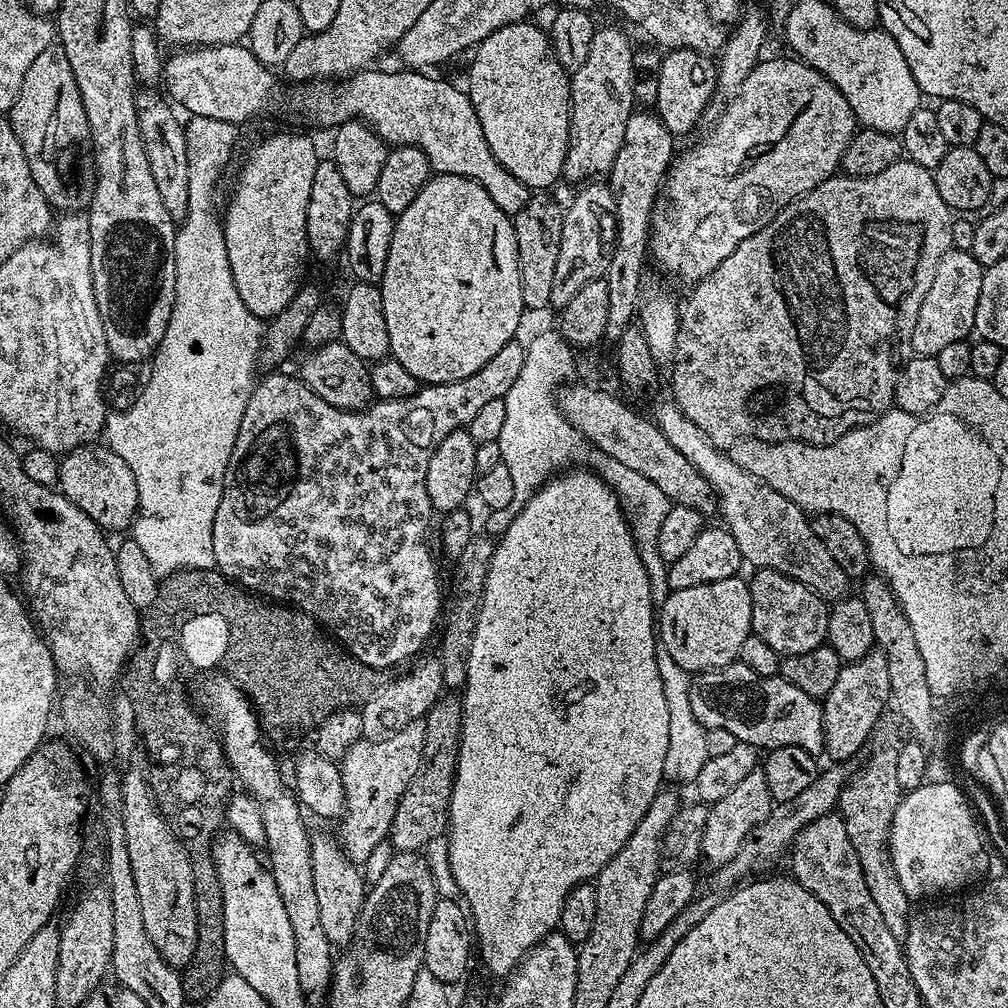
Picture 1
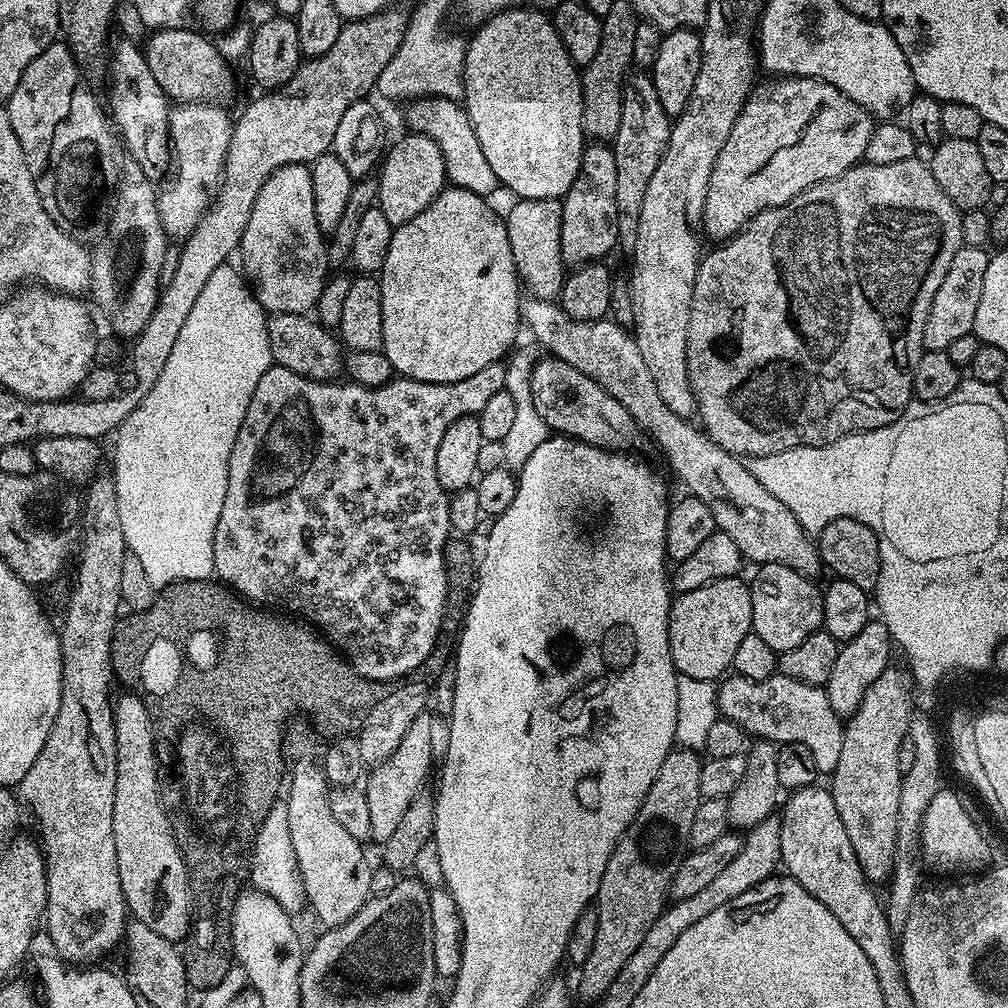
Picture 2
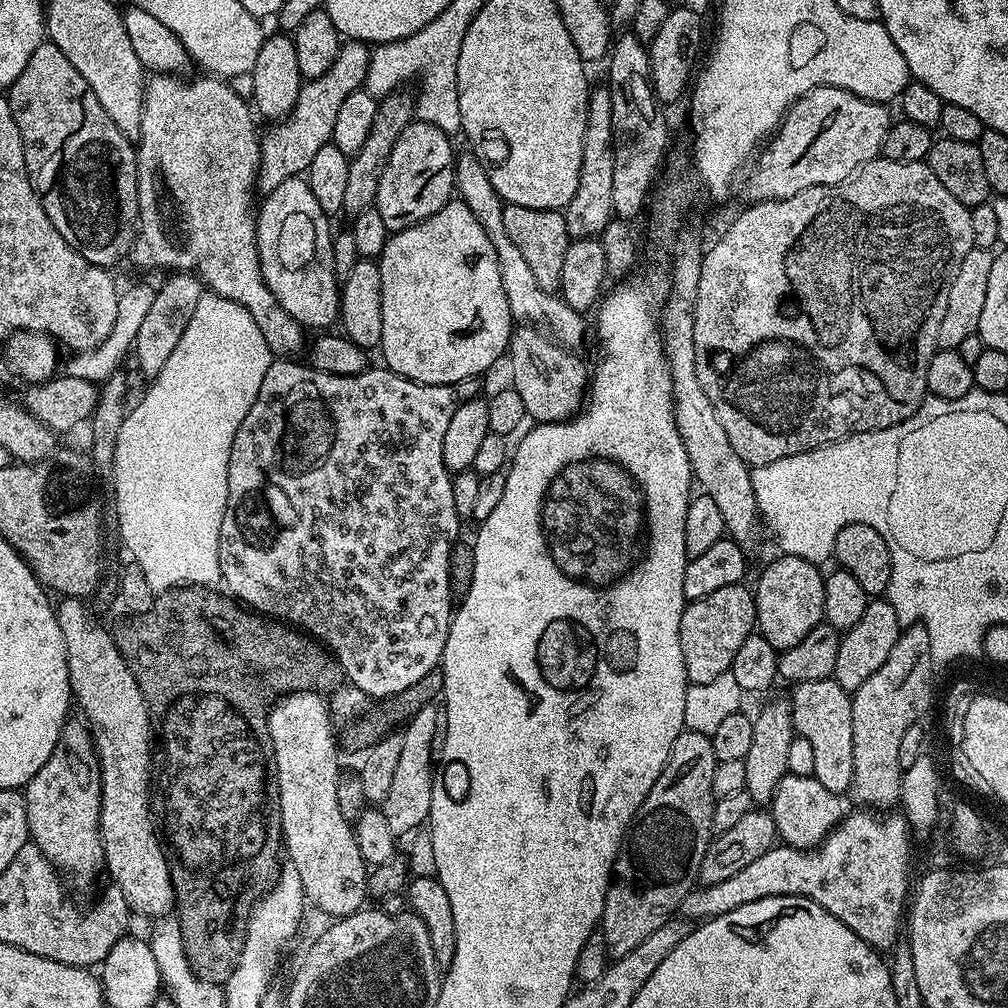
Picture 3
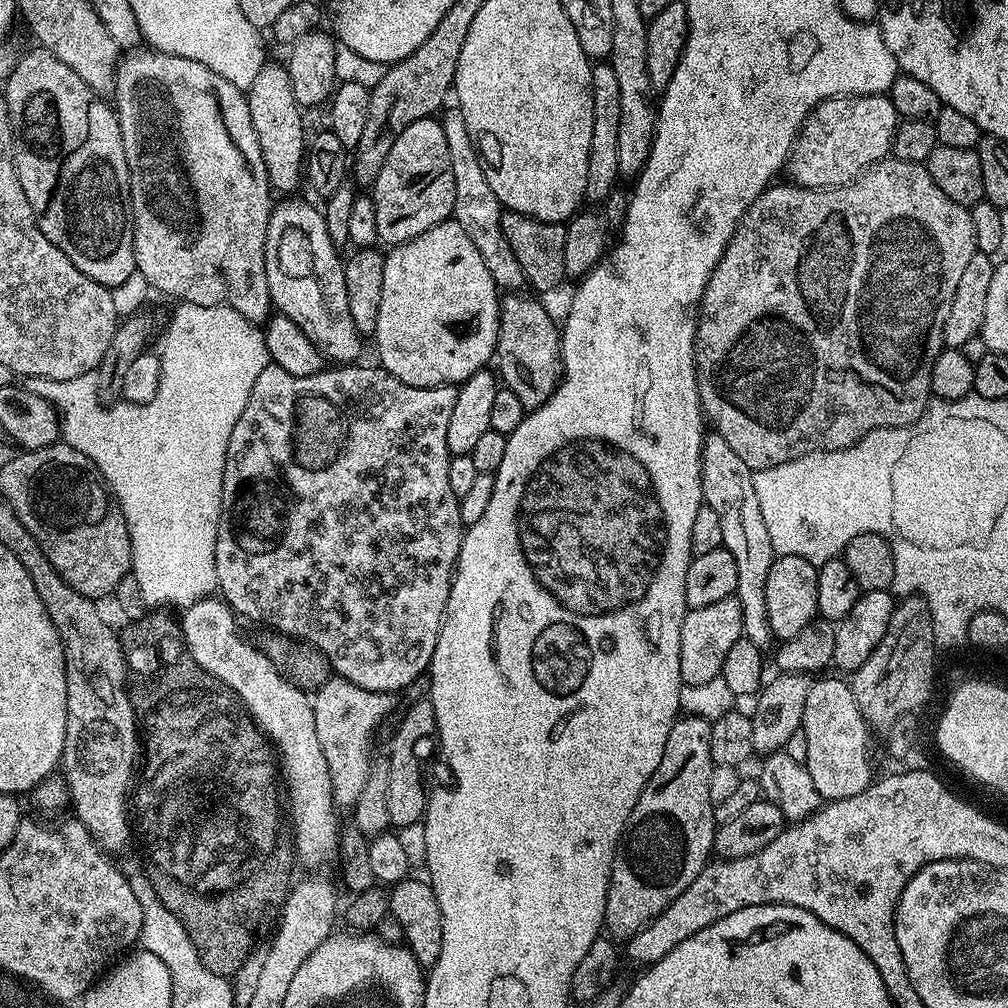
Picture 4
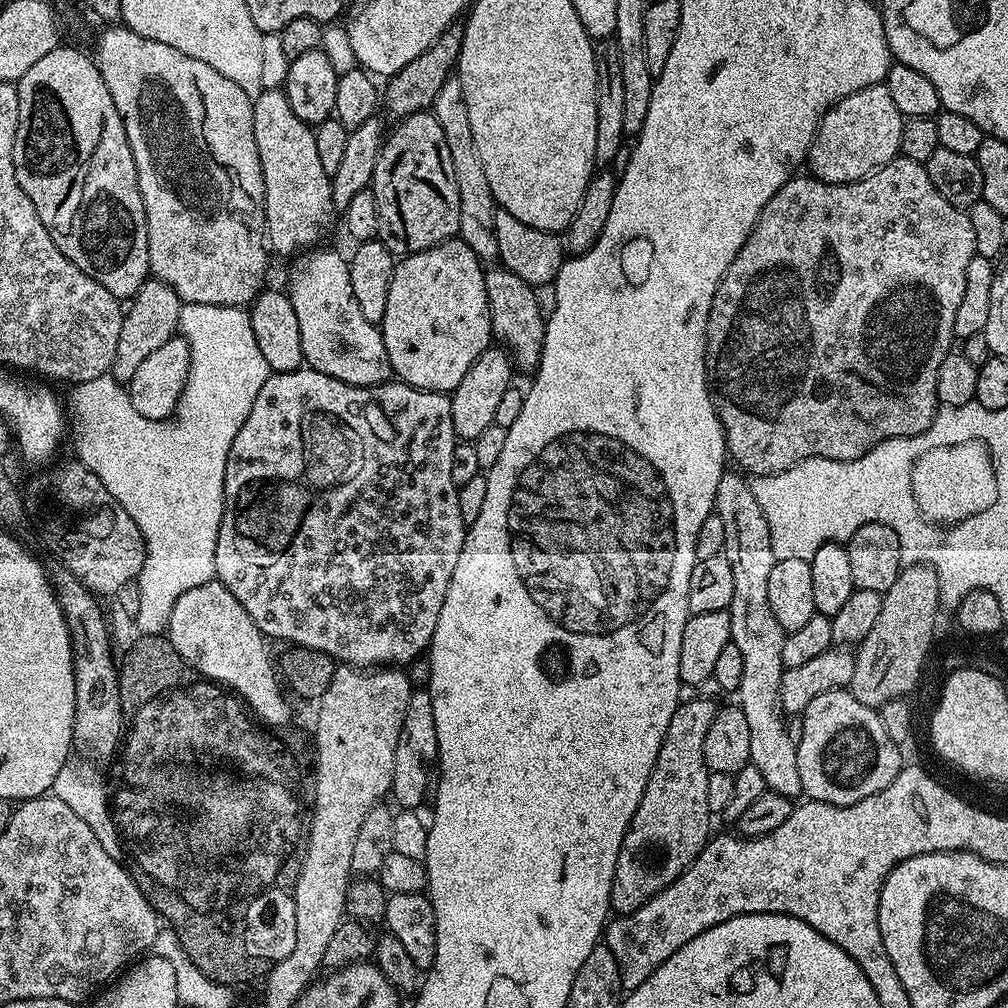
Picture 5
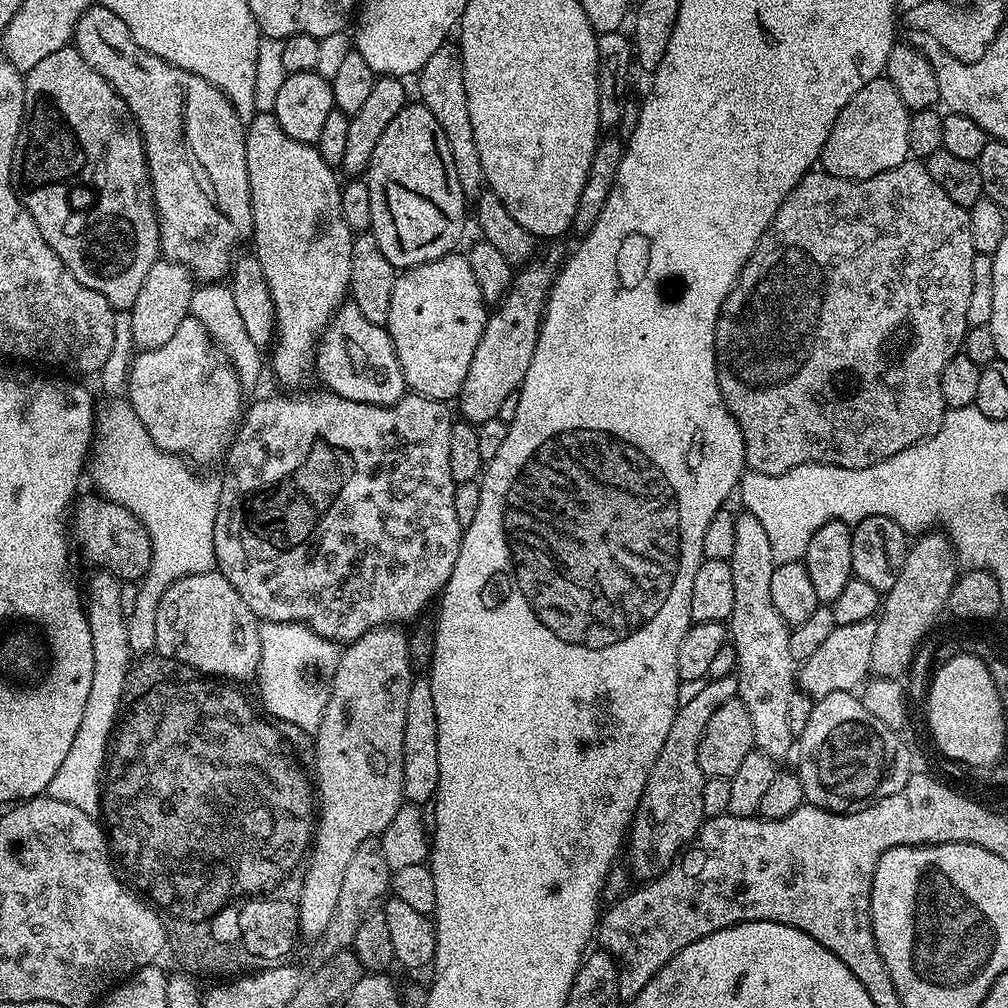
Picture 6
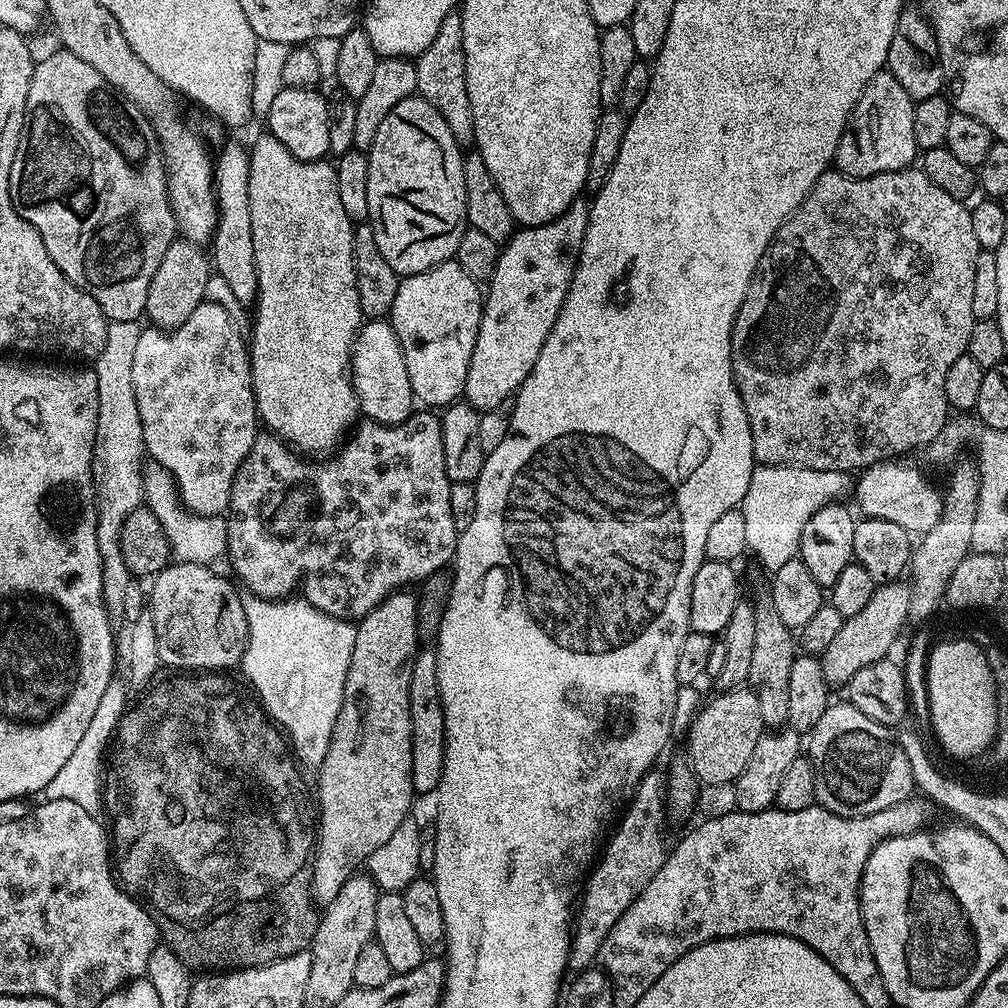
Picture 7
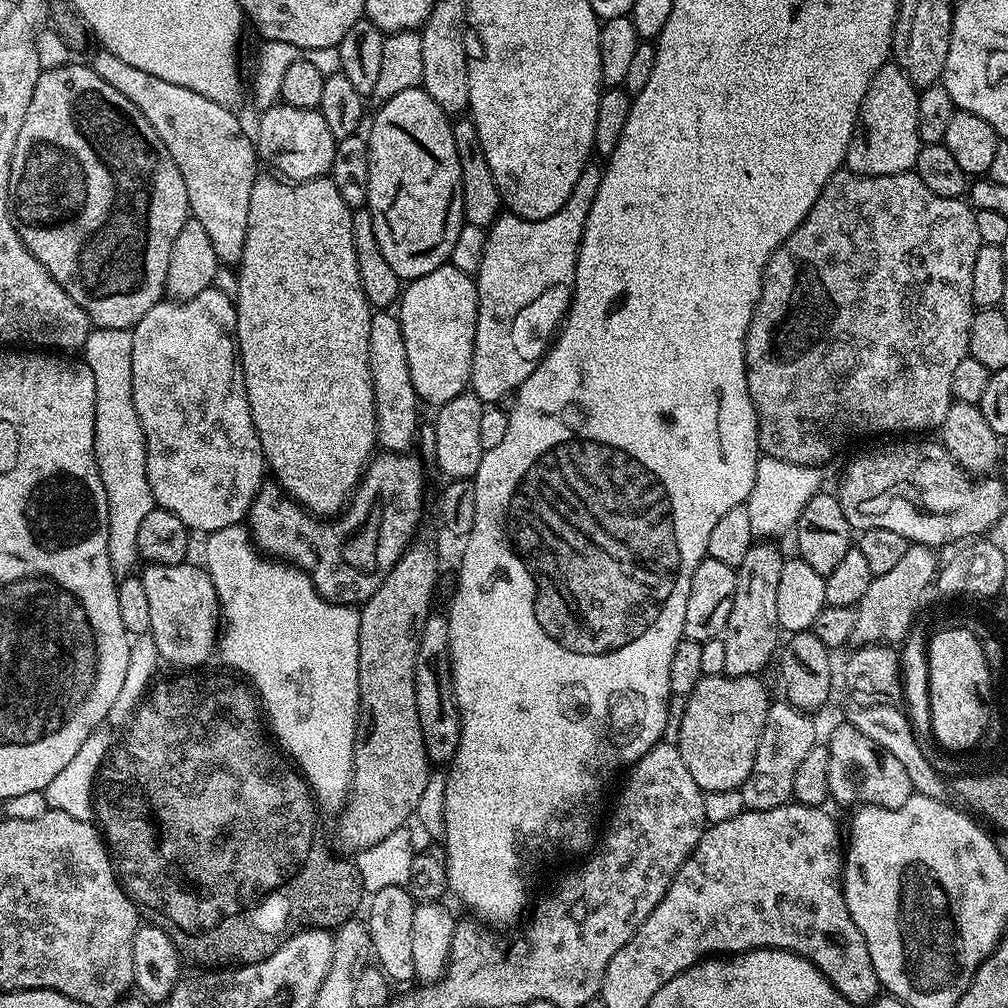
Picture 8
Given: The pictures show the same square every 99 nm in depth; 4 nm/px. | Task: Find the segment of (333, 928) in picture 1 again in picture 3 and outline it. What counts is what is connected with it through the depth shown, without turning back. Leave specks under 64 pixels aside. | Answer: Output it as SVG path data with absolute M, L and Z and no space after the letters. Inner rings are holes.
M290 692L281 695L274 703L271 711L271 741L273 742L273 758L274 758L274 792L278 797L278 815L280 818L280 835L282 837L283 847L286 849L287 859L294 866L294 870L298 870L298 878L302 878L302 890L304 891L307 903L312 904L320 912L325 912L326 915L332 916L328 918L339 918L341 916L349 916L355 912L359 912L365 907L366 901L369 899L368 894L368 874L370 871L369 865L364 863L360 847L356 841L356 833L353 825L346 818L342 818L342 810L338 810L338 778L342 771L340 760L336 757L338 753L338 736L337 733L332 733L334 722L330 717L328 705L325 697L319 692Z

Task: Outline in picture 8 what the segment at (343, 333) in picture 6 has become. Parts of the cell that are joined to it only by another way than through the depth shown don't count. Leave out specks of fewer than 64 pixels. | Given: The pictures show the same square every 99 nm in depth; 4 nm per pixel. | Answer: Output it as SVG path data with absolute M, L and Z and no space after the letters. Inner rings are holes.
M376 310L372 313L370 374L372 375L374 406L376 407L376 443L386 452L408 452L411 444L415 445L418 440L418 419L416 420L418 397L414 390L414 382L410 382L410 366L406 362L406 342L402 342L402 326L399 315L388 310Z

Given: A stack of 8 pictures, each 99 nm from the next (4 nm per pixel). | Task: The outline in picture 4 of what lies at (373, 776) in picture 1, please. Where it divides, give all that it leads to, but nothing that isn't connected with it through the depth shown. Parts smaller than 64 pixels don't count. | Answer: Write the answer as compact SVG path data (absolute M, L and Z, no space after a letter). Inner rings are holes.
M431 699L412 700L408 713L400 720L396 733L392 736L392 753L386 757L388 765L388 785L390 818L397 829L423 821L428 806L429 793L424 792L424 776L420 773L420 760L416 757L416 747L427 736L436 736L436 719Z

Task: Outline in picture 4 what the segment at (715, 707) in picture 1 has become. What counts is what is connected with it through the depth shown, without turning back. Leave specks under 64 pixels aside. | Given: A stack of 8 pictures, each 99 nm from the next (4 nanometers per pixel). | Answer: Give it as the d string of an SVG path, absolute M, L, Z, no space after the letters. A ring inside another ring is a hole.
M816 678L812 680L810 690L806 694L806 704L804 706L804 723L802 725L804 733L806 734L806 746L808 747L808 758L806 761L806 767L810 778L814 778L814 786L818 790L818 794L825 801L831 802L834 800L841 800L842 798L854 798L854 794L862 794L862 790L866 790L872 785L874 779L874 773L872 773L872 764L868 761L868 732L870 733L870 726L864 720L863 714L858 710L856 705L856 699L852 693L851 687L847 683L844 684L840 680L820 680L824 678Z

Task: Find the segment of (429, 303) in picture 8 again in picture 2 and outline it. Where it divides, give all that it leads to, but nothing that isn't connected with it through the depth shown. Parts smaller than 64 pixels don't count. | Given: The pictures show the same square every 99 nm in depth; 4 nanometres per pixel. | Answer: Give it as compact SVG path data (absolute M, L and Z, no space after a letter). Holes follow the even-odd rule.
M448 186L436 195L434 202L430 202L426 210L422 210L422 214L414 214L410 222L395 225L390 238L390 250L386 250L386 262L379 270L378 279L382 294L382 342L384 343L382 351L392 364L393 373L399 374L403 379L431 384L462 382L462 378L470 378L470 374L478 374L478 370L482 370L485 366L501 363L513 351L512 343L516 340L516 331L521 331L522 328L520 319L522 294L514 258L510 254L510 238L506 234L506 226L499 215L496 217L495 210L488 203L485 197L474 194L470 190Z

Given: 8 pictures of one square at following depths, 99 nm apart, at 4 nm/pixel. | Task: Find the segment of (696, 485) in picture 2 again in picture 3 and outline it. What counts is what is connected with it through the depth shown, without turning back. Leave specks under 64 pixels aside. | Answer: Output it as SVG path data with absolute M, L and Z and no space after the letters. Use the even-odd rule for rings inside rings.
M471 151L455 157L456 161L456 187L459 199L464 201L478 222L488 231L490 242L494 242L494 254L498 254L498 274L502 274L502 291L506 294L506 302L510 302L510 314L513 321L524 326L535 326L547 330L557 344L563 344L569 350L579 349L584 340L584 319L581 313L576 312L559 295L542 290L538 282L534 282L534 274L530 274L530 266L522 259L522 254L514 242L510 242L510 234L502 226L502 210L505 203L494 190L490 178L486 178L486 170L480 160L473 156Z

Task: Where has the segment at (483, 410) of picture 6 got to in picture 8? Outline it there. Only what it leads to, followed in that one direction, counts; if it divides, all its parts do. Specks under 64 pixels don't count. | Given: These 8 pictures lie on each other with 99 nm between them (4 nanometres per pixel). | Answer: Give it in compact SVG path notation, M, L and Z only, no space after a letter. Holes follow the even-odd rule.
M590 162L582 170L566 206L550 218L527 220L505 211L497 216L492 227L487 229L488 241L482 254L482 266L476 273L476 297L478 298L478 318L474 334L474 354L472 355L472 379L470 391L483 400L485 405L492 406L506 394L515 392L534 374L534 370L544 359L562 321L568 315L568 305L572 302L572 288L576 285L576 255L580 249L580 239L594 202L598 186L604 173L601 165Z

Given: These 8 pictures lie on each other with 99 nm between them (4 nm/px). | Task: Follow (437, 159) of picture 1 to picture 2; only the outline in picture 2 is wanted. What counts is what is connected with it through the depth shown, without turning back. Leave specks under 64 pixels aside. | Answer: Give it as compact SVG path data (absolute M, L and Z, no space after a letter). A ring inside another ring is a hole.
M436 98L431 102L409 103L407 108L409 129L434 138L442 154L442 162L448 175L447 183L485 198L491 197L491 192L498 188L498 181L494 170L490 170L490 162L486 162L486 154L482 154L482 146L478 146L474 126L470 126L470 118L463 107L455 100Z

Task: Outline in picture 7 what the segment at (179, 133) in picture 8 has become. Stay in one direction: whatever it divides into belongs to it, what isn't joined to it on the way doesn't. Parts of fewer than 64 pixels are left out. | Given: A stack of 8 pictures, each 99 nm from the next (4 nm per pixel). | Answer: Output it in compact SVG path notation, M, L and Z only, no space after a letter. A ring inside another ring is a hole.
M228 144L214 160L214 191L216 194L216 229L210 241L210 264L215 275L222 277L238 302L245 306L256 303L258 270L254 262L254 230L250 226L248 201L249 149L240 144Z

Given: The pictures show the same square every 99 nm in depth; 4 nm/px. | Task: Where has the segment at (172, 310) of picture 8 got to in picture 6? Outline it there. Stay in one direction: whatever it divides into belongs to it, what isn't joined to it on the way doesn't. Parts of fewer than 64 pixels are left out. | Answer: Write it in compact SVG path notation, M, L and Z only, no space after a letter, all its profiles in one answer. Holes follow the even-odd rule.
M189 314L163 346L135 353L132 367L128 370L126 399L132 405L134 414L138 414L142 426L146 426L146 434L150 434L152 441L163 452L181 457L193 465L219 465L227 457L228 448L240 427L242 413L246 408L243 391L245 389L238 374L220 349L212 343L212 335L206 330L206 326L202 326L202 322Z

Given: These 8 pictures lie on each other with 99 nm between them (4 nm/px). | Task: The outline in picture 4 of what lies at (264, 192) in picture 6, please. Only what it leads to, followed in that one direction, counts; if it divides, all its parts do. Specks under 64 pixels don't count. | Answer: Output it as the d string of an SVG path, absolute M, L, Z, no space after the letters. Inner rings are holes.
M265 62L254 78L254 86L246 89L250 118L262 146L262 158L266 162L268 183L277 193L292 194L306 172L306 136L304 140L305 113L294 98L294 86L283 63Z

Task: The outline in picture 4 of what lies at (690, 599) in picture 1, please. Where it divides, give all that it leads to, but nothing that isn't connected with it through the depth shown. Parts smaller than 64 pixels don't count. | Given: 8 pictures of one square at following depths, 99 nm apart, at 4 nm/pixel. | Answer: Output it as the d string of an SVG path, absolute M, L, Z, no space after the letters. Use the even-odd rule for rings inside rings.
M736 595L722 598L710 606L689 608L684 613L680 631L681 685L702 686L702 682L710 682L715 676L719 676L730 646L734 646L734 642L741 640L743 635L742 606Z

